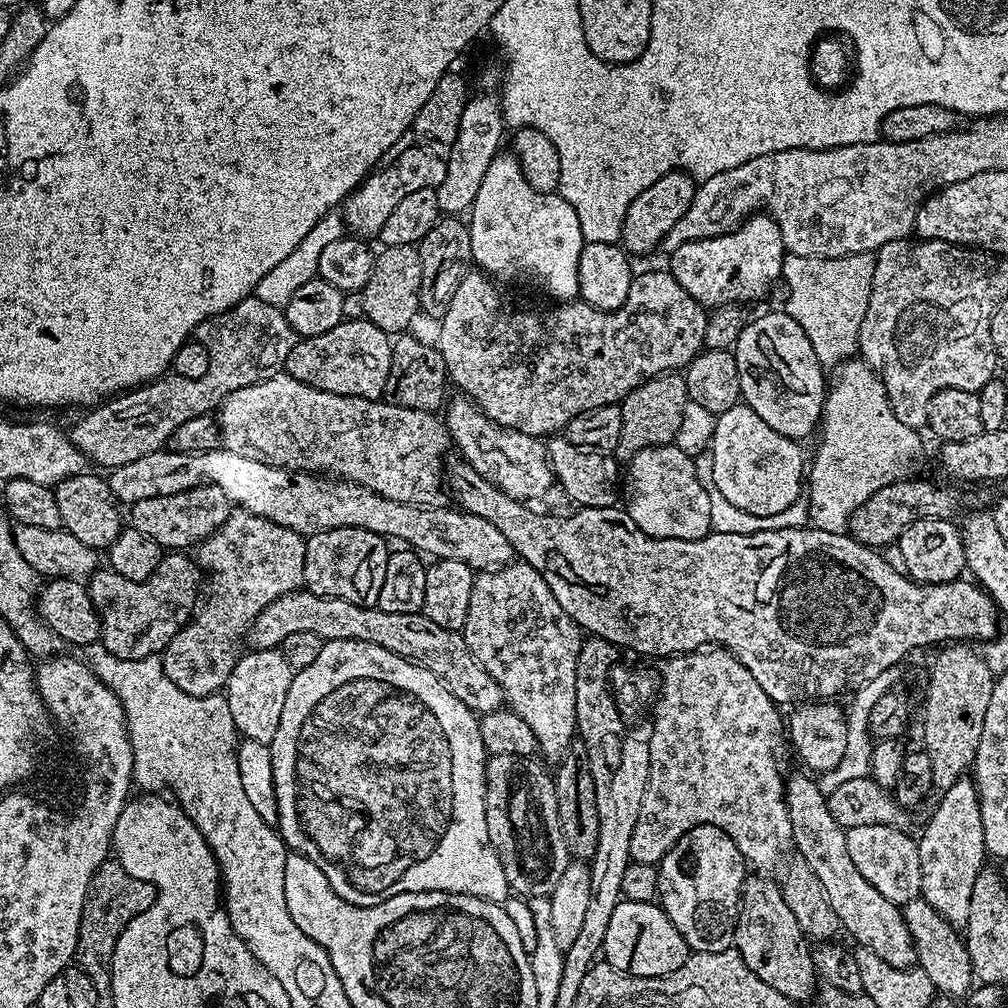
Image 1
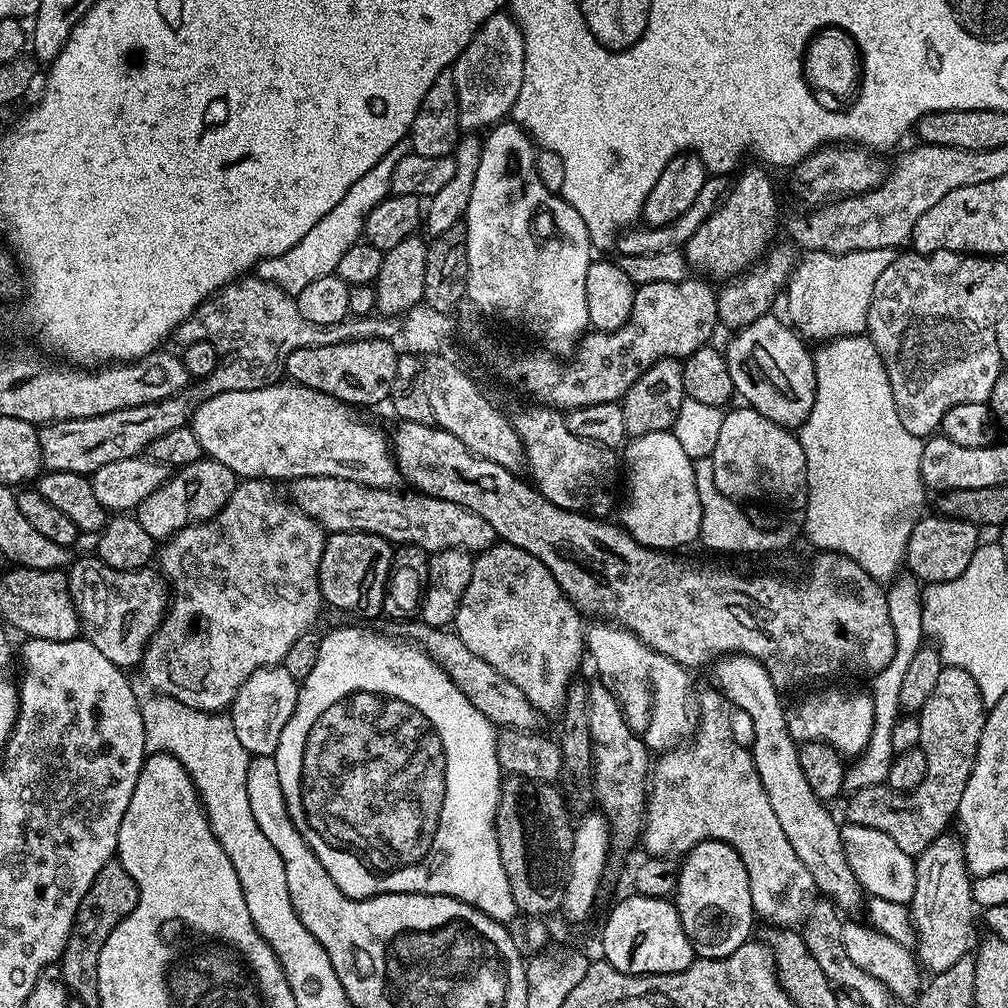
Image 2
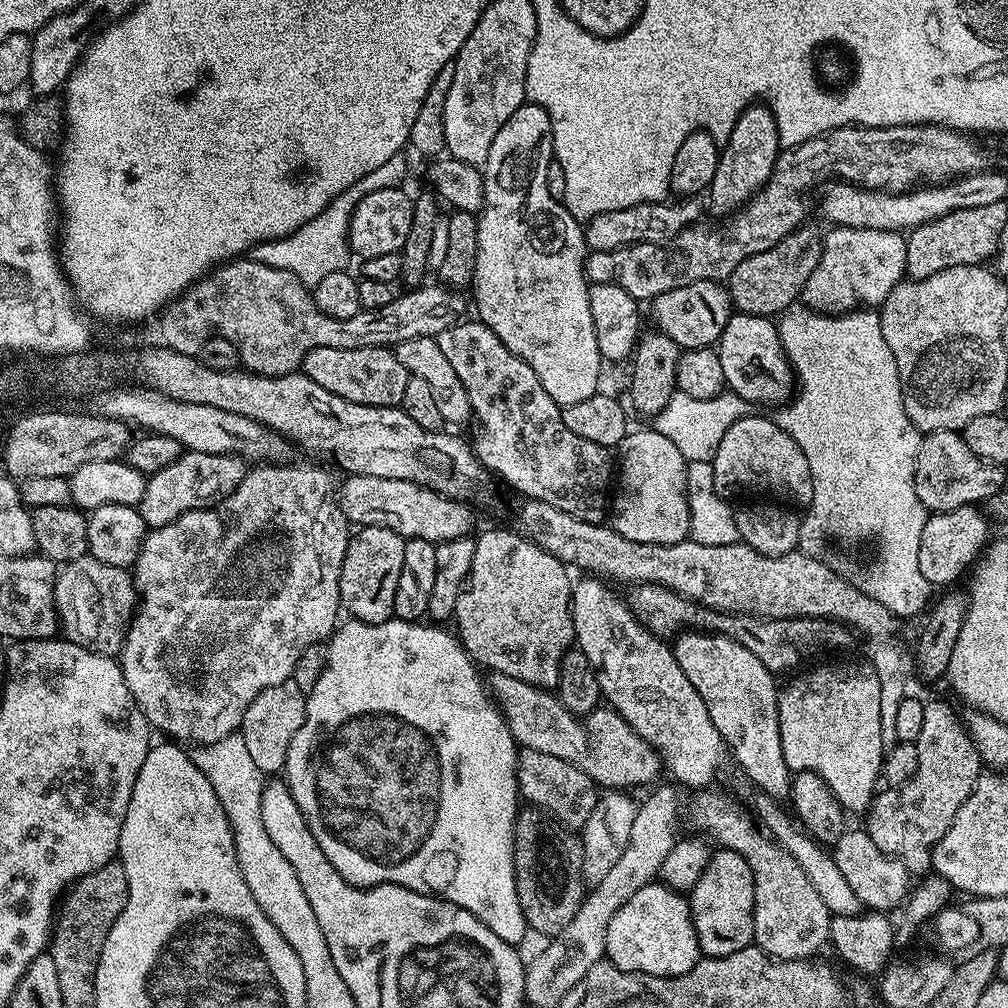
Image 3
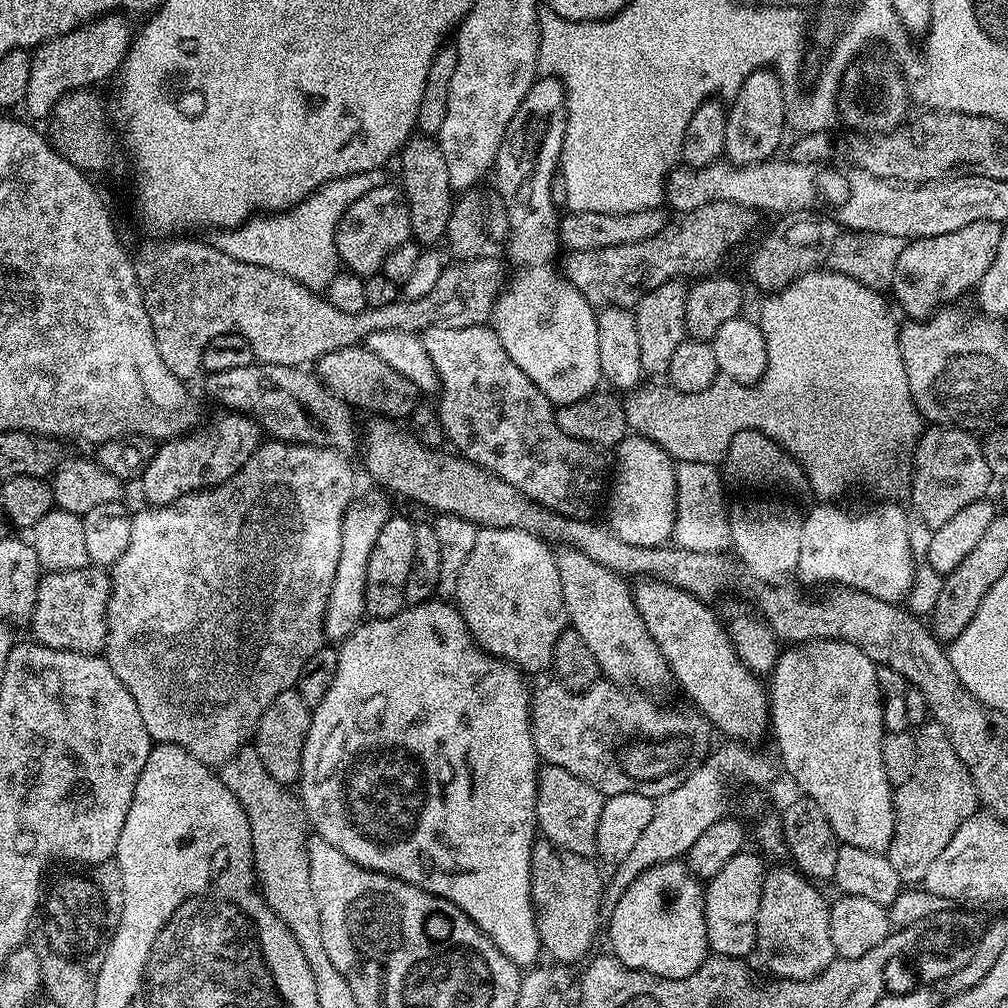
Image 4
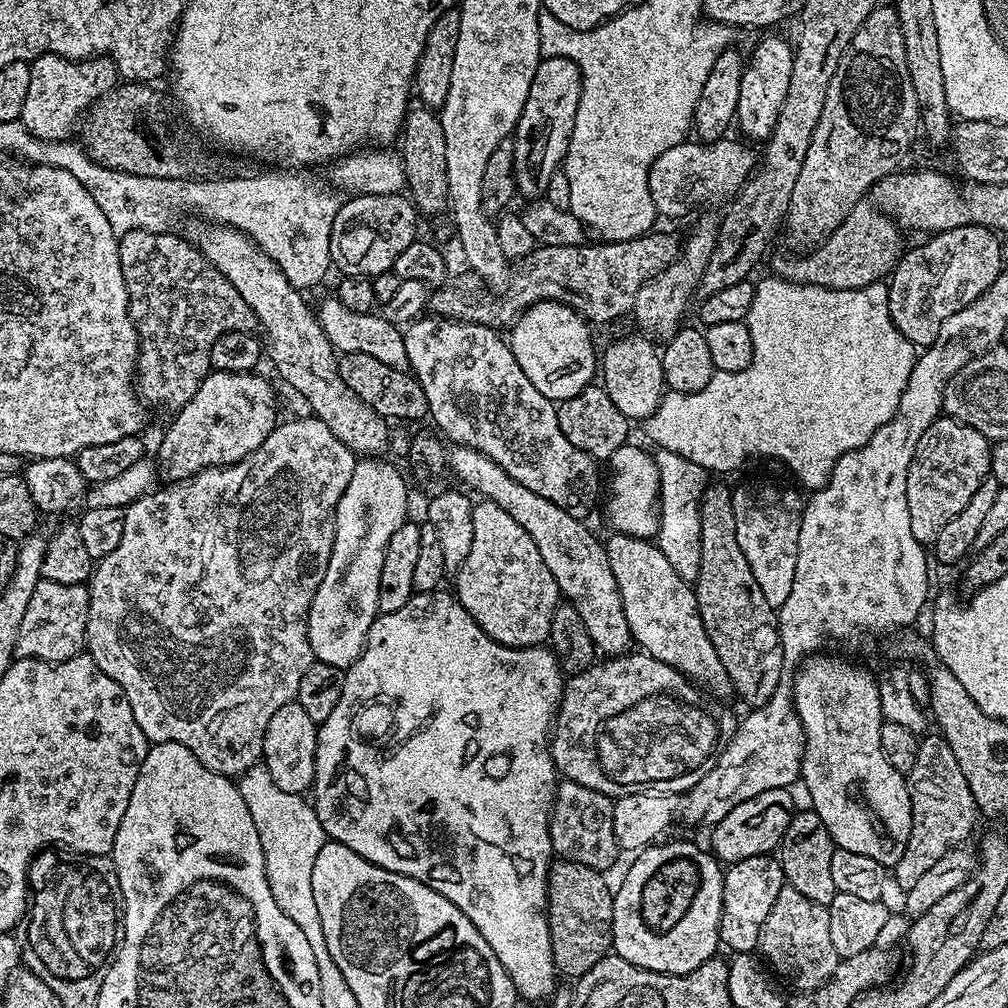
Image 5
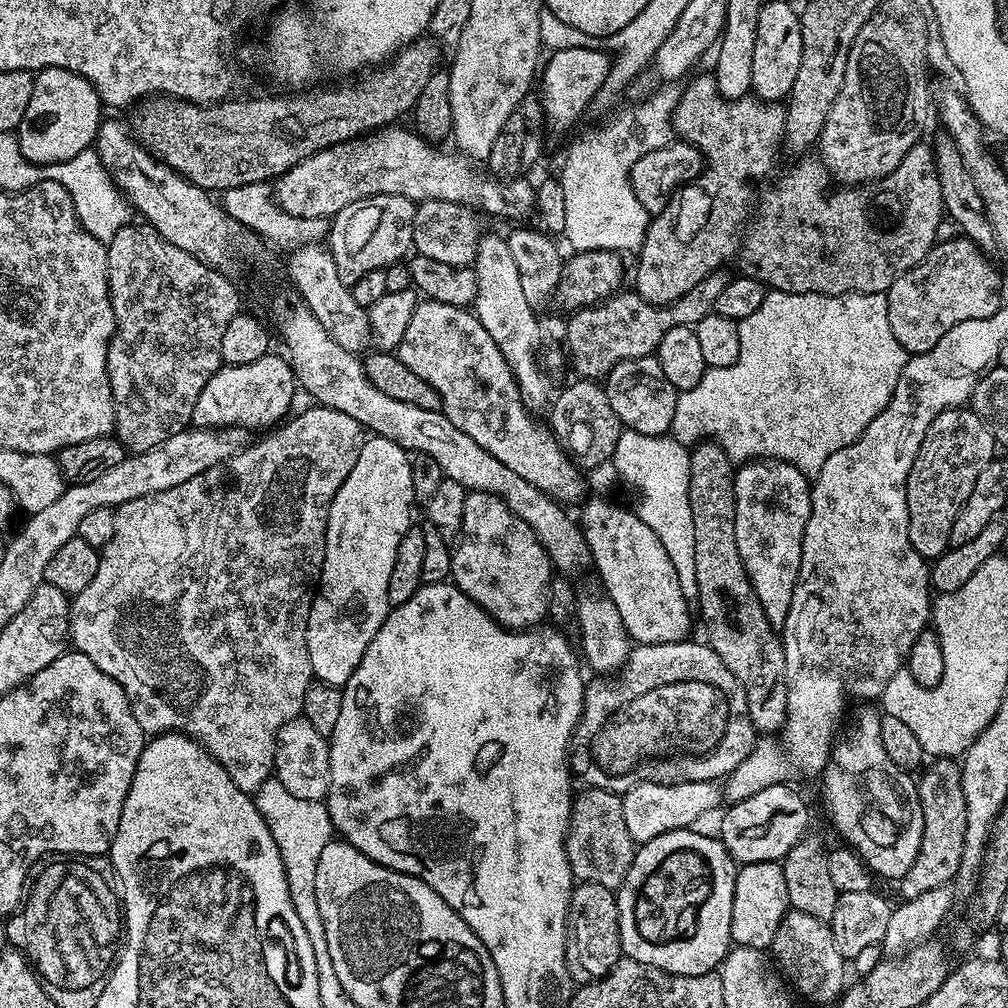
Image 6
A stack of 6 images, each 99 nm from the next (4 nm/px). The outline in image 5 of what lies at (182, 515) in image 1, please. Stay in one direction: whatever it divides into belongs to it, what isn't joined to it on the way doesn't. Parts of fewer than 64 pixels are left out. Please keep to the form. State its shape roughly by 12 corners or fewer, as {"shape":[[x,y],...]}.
{"shape":[[209,371],[160,440],[165,481],[246,458],[276,428],[254,372]]}

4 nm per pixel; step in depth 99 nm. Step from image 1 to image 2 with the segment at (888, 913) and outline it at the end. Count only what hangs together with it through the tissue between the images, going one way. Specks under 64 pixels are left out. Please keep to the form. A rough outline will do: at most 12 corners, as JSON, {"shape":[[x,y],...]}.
{"shape":[[754,658],[715,687],[752,723],[750,751],[794,854],[844,914],[862,889],[841,825],[802,774],[786,704]]}

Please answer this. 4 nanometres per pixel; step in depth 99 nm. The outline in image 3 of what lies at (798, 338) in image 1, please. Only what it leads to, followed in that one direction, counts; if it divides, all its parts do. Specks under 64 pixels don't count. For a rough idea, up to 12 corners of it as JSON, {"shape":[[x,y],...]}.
{"shape":[[736,312],[718,341],[724,383],[783,406],[792,363],[769,317]]}

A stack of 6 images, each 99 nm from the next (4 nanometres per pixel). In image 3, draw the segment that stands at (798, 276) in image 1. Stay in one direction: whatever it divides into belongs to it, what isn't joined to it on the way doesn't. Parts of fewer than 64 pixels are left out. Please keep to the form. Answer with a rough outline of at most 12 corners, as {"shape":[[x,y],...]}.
{"shape":[[829,229],[803,303],[879,306],[907,273],[907,237]]}

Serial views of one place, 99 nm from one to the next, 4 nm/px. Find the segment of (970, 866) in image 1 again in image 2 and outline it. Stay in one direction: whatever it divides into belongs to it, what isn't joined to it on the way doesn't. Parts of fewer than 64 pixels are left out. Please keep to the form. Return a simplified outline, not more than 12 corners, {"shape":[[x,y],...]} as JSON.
{"shape":[[955,835],[915,857],[914,956],[928,974],[973,947],[973,877]]}

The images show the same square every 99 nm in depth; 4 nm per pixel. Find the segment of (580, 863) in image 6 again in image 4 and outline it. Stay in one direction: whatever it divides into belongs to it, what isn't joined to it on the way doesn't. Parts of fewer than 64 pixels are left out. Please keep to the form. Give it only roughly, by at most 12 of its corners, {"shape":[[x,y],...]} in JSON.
{"shape":[[578,774],[536,775],[541,837],[597,855],[606,797]]}

